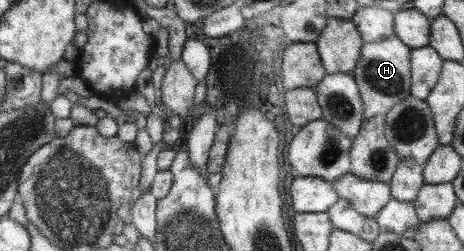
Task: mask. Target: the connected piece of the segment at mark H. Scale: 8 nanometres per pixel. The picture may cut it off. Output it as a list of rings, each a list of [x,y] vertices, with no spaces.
[[[395,34],[389,39],[364,44],[362,56],[353,76],[365,105],[365,119],[384,115],[412,95],[412,49]]]

